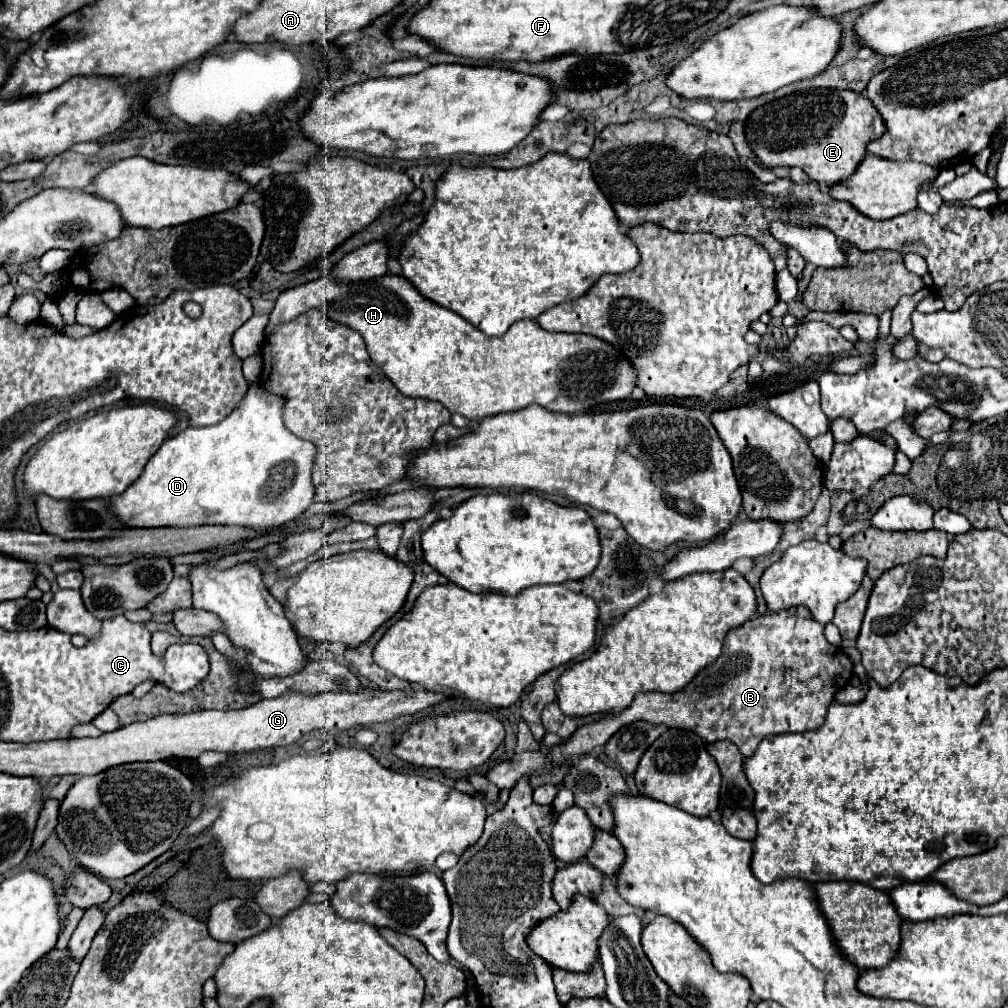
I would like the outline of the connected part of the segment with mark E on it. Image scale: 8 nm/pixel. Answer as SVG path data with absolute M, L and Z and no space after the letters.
M810 88L764 104L746 120L746 138L766 168L798 166L810 180L834 186L856 172L868 154L868 142L880 138L886 126L866 96L854 90Z

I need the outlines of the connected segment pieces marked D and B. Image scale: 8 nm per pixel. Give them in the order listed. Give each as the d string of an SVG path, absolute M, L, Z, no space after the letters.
M250 386L244 400L240 402L240 406L222 422L214 424L214 426L204 426L204 428L190 428L184 430L180 434L176 434L174 438L166 440L160 450L150 458L150 462L146 464L144 472L140 474L140 478L130 484L130 488L126 488L126 492L122 492L122 496L110 496L108 504L110 504L110 512L116 520L122 520L122 526L126 528L162 528L162 526L198 526L198 524L226 524L226 526L244 526L244 528L252 528L258 532L266 532L266 530L274 530L278 526L284 526L288 522L292 522L296 516L300 516L310 504L314 504L314 484L312 484L312 468L314 468L314 458L316 458L316 446L308 440L300 440L296 438L292 432L288 432L284 428L282 422L282 398L280 396L272 396L270 392L266 392L260 386Z
M804 606L758 614L730 630L720 658L702 670L682 692L642 692L624 712L578 728L570 740L552 748L550 758L542 752L514 754L510 760L488 770L486 778L496 788L512 788L522 774L546 774L552 766L572 756L582 756L594 746L604 746L614 732L636 720L686 728L706 742L730 740L740 748L744 758L750 758L766 736L820 728L834 694L852 676L852 660L824 638L824 626Z

